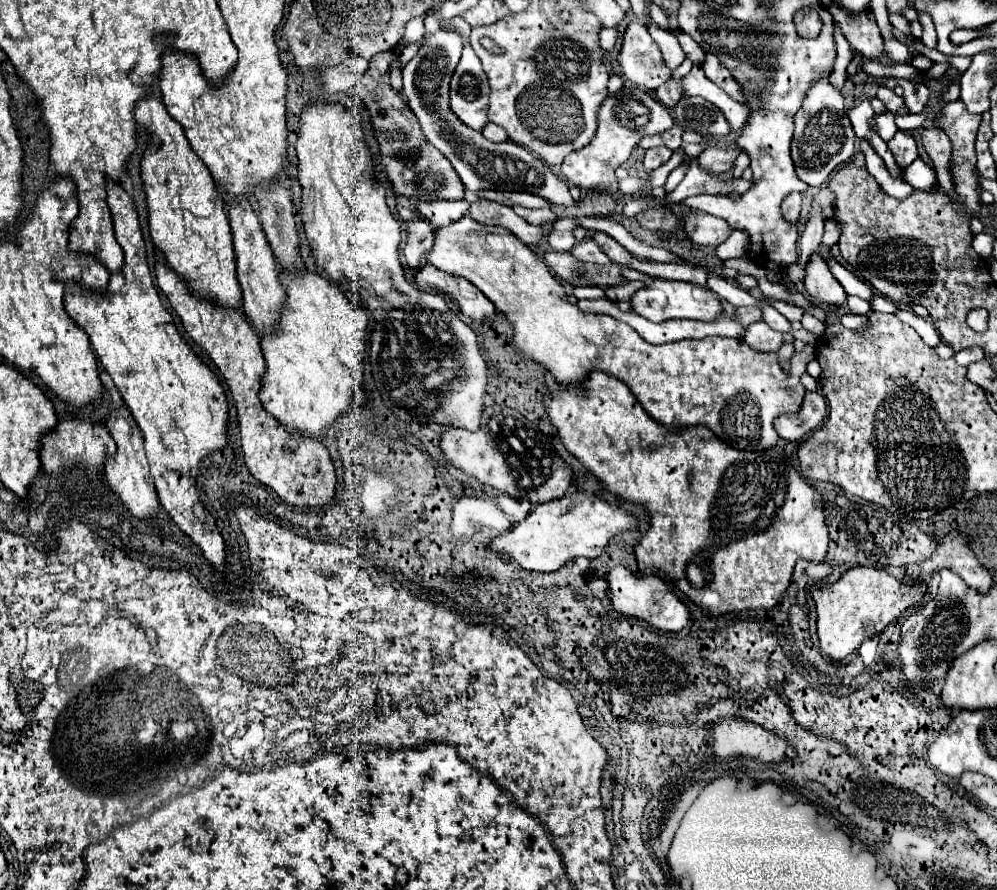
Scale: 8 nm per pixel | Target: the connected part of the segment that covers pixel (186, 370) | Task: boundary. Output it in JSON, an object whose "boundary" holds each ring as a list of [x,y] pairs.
{"boundary":[[[109,181],[107,205],[113,215],[117,243],[125,253],[125,265],[121,273],[111,275],[107,295],[89,293],[79,289],[79,285],[69,283],[65,293],[65,309],[77,327],[89,335],[95,355],[99,357],[103,369],[111,375],[143,433],[151,475],[155,479],[163,509],[203,551],[205,559],[211,561],[215,569],[223,571],[225,541],[213,515],[199,499],[197,477],[203,459],[227,447],[229,405],[225,391],[211,369],[181,339],[171,315],[159,299],[147,265],[137,211],[129,193],[121,185]]]}

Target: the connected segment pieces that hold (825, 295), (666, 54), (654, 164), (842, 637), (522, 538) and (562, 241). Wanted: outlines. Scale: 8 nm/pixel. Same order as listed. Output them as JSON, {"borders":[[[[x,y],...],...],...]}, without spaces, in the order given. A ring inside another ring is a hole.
{"borders":[[[[813,255],[807,273],[805,273],[805,289],[815,305],[843,305],[845,303],[845,289],[839,281],[831,275],[825,259],[821,255]]],[[[649,23],[647,29],[649,29],[651,37],[655,39],[655,43],[659,45],[659,49],[661,49],[661,53],[663,53],[663,59],[665,59],[667,67],[669,67],[669,69],[677,69],[677,67],[681,65],[681,61],[685,59],[685,51],[681,49],[677,37],[675,37],[673,33],[669,33],[669,31],[659,29],[655,23]]],[[[653,147],[653,149],[647,149],[647,151],[645,151],[645,159],[643,159],[643,165],[645,165],[647,173],[659,169],[665,161],[669,161],[671,155],[673,155],[673,151],[667,149],[667,147]]],[[[873,567],[849,569],[833,585],[813,585],[811,597],[817,605],[817,637],[821,649],[837,661],[845,659],[859,649],[865,639],[877,637],[889,623],[899,619],[901,613],[919,605],[923,593],[923,583],[901,583],[893,575]]],[[[573,491],[569,495],[563,495],[555,501],[547,501],[543,505],[537,505],[521,523],[513,525],[507,533],[495,537],[489,545],[489,549],[497,555],[507,555],[507,559],[527,571],[557,571],[563,563],[575,559],[575,557],[599,557],[605,549],[605,545],[609,543],[609,539],[613,539],[617,533],[621,531],[629,531],[635,527],[635,519],[625,513],[623,509],[605,503],[603,499],[595,497],[593,493],[587,491]]],[[[555,231],[555,233],[551,233],[551,237],[549,237],[549,245],[551,245],[551,249],[555,249],[555,251],[569,251],[569,249],[573,249],[573,245],[575,245],[575,237],[573,237],[573,233],[569,233],[569,231],[565,231],[565,233]]]]}

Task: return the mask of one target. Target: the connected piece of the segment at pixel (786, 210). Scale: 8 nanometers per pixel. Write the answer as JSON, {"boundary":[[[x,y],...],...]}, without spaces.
{"boundary":[[[791,193],[783,199],[781,203],[781,211],[783,211],[783,217],[791,223],[797,223],[799,219],[799,213],[801,213],[801,193]]]}

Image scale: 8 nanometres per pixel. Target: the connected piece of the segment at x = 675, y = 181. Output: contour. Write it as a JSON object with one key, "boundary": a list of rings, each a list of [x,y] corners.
{"boundary":[[[683,163],[674,169],[673,172],[671,172],[669,179],[667,179],[667,183],[665,183],[665,191],[667,191],[667,193],[671,193],[671,189],[675,189],[675,187],[679,185],[679,183],[683,180],[688,168],[689,164]]]}

